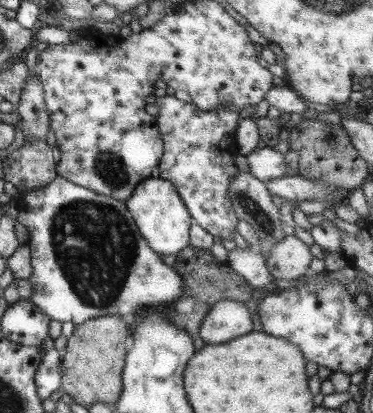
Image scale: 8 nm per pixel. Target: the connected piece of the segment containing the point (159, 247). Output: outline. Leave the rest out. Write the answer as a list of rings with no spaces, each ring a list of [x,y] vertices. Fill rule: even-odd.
[[[151,175],[134,187],[133,193],[124,204],[133,217],[143,239],[160,257],[175,255],[189,245],[190,223],[193,221],[186,205],[182,203],[177,188],[170,180]]]

